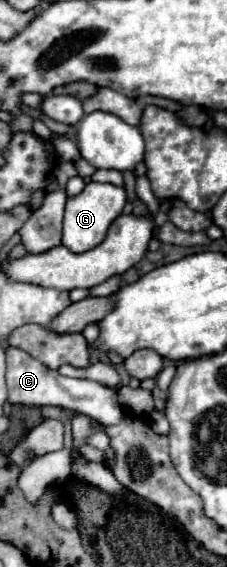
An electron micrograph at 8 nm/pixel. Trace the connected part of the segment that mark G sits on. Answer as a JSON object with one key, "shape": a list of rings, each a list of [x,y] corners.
{"shape":[[[90,181],[80,195],[70,197],[66,201],[62,245],[68,247],[72,253],[84,253],[90,251],[92,247],[98,247],[104,241],[104,235],[108,235],[108,227],[112,225],[112,221],[122,213],[124,205],[126,191],[122,187]]]}

